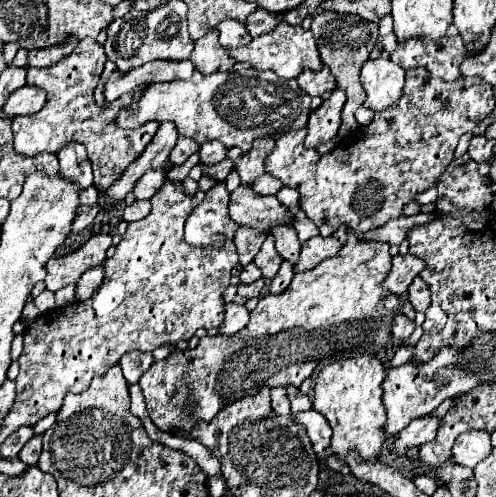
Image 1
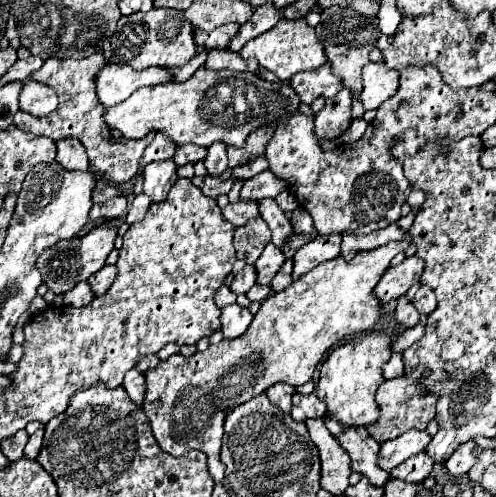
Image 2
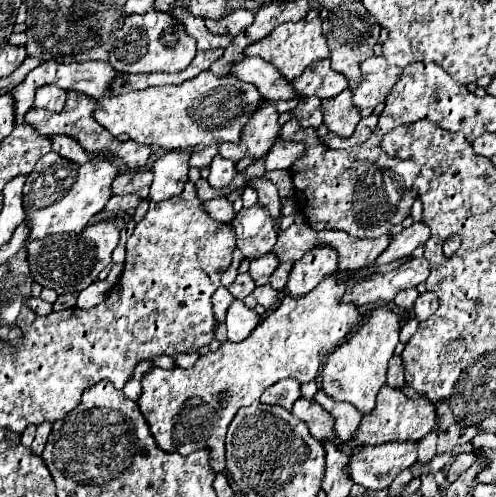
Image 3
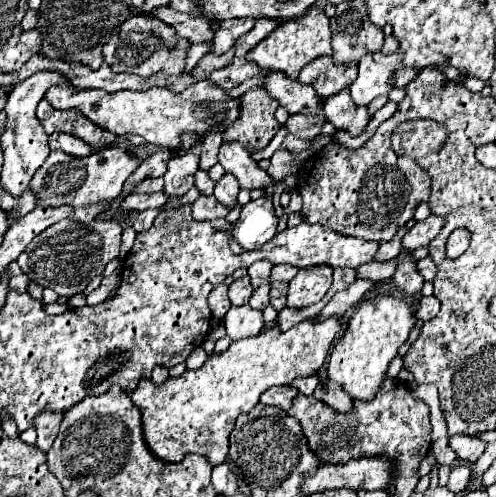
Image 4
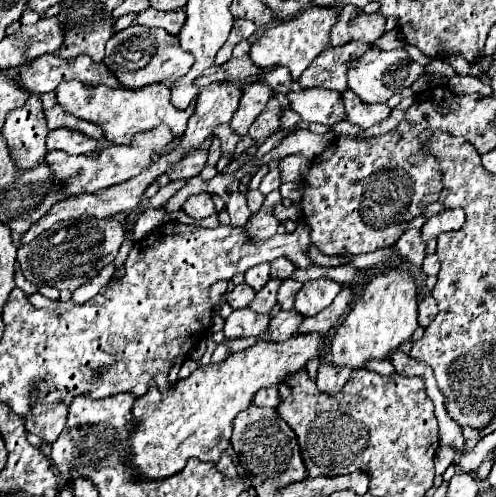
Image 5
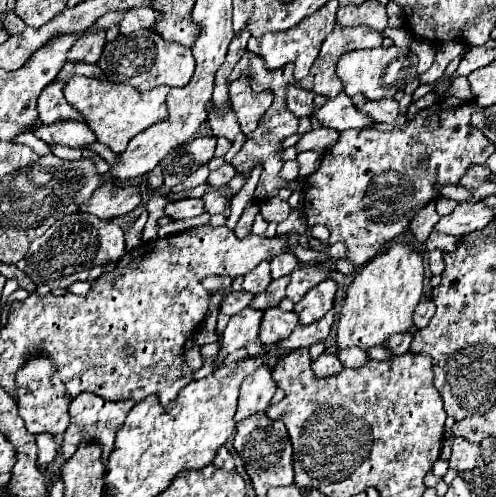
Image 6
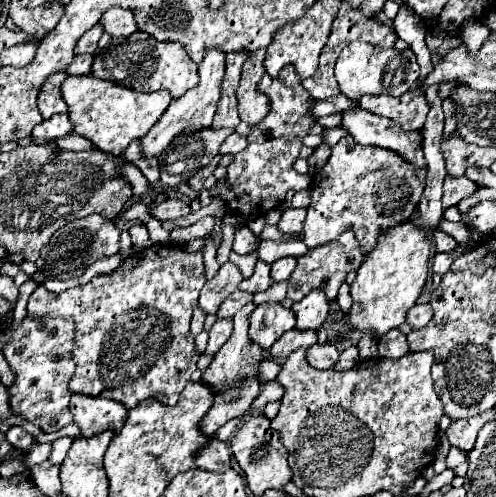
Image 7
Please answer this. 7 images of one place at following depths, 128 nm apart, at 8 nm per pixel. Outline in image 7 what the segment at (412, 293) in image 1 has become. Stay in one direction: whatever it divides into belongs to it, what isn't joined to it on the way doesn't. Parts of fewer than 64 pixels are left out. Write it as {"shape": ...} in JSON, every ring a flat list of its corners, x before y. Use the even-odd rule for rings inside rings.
{"shape":[[416,304,408,316,406,316,406,322,416,330,416,328,422,328,430,322,432,318,432,306,430,304]]}

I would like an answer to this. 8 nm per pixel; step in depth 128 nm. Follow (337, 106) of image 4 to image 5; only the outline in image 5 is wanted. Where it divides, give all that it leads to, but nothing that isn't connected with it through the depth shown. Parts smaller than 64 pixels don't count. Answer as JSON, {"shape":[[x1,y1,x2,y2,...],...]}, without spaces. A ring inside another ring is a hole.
{"shape":[[344,90,340,100,344,100,344,110,346,110,344,120,358,126,360,130,374,126,376,122,384,120,390,114,390,108,386,104,366,104,352,90]]}

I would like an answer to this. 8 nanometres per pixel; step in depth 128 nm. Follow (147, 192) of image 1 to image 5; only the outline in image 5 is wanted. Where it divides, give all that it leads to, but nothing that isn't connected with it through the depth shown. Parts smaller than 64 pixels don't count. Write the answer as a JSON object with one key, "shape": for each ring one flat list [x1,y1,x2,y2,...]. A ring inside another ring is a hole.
{"shape":[[198,148,198,150,186,154,186,156,170,170,170,178,172,178,172,180,186,180,186,182,188,182,190,178,194,178,194,176,198,176,198,174,202,172,204,164,206,164,206,150]]}

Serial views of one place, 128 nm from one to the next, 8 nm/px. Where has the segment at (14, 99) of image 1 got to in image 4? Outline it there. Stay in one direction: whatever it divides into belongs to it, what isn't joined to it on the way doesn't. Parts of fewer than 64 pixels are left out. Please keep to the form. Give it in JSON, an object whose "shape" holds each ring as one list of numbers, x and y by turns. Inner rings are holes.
{"shape":[[202,78,178,94,158,86,152,86,144,92,120,90,114,94,102,90,76,90,76,88,52,86,44,98,56,110,78,108,86,118,90,118,94,124,98,124,100,128,112,134,118,136,138,134,148,144,160,148,174,148,176,154,180,152,180,140,184,132,192,132,198,140,202,140,204,136,208,136,208,132,224,132,240,116,240,98,228,96,228,92,212,84,210,78]]}

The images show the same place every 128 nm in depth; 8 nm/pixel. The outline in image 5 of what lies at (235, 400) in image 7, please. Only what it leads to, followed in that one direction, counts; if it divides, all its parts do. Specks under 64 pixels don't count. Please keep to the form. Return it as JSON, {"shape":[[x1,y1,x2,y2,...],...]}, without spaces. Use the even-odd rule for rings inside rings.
{"shape":[[240,308,240,310,234,310,226,318,224,334,226,334,226,338,260,336,268,328,268,320,270,320,270,316,266,316,266,314,258,314,250,308]]}

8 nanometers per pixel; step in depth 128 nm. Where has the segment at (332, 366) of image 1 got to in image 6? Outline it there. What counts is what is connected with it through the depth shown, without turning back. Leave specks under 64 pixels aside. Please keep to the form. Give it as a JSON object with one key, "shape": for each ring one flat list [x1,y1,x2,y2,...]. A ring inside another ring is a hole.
{"shape":[[394,242,380,256,372,258,362,270,356,274,354,282,348,288,346,304,342,306,338,330,336,330,336,346,338,350,346,350,350,346,358,346,362,350,382,346,392,334,408,332,412,322,412,312,422,298,422,282,424,282,424,260,422,256,406,244]]}

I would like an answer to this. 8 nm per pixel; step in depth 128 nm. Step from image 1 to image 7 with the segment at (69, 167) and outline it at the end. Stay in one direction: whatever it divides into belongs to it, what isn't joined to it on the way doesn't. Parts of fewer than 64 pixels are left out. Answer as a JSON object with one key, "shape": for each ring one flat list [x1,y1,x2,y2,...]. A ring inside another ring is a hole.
{"shape":[[56,114,56,116,40,122,32,130,32,136,38,140,58,140,58,138,72,136,72,134,76,134,76,132,72,130,72,122,70,122,68,114]]}

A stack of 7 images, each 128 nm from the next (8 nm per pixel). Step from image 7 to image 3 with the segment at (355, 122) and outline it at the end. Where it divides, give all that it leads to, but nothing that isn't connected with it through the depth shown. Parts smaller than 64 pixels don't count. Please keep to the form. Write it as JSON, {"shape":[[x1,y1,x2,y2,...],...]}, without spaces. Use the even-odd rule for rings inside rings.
{"shape":[[244,58,242,62,232,64,232,74,242,82,250,82,260,90,260,96,266,100,290,100,296,96,292,84,266,60]]}

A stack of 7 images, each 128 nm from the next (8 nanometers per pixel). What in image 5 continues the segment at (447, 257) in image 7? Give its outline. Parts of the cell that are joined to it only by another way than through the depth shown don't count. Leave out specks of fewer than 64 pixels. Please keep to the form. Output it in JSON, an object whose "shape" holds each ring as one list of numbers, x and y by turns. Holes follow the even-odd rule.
{"shape":[[436,254,426,256,426,258,424,258,424,266,422,266,422,270,424,270,424,274,428,274,428,276,436,276,438,270,440,270,438,256,436,256]]}

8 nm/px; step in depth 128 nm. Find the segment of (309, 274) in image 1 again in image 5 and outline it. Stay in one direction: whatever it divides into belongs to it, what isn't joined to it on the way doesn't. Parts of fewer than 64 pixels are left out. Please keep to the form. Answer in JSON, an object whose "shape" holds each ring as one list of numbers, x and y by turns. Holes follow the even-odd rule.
{"shape":[[462,208,444,210,444,212,440,212,440,214,426,220,426,224,422,228,422,240,428,242,432,238,438,238,442,232,460,230,462,224,464,224,464,210],[318,332,294,334,284,342,258,340,254,346,230,354,224,362,196,368,186,380,178,380,170,390,160,392,152,384,132,406,134,430,130,436,130,462,134,472,156,480,180,472,188,458,216,464,230,444,234,416,250,406,260,388,280,386,288,376,304,370,310,358,322,354,322,346,324,336]]}

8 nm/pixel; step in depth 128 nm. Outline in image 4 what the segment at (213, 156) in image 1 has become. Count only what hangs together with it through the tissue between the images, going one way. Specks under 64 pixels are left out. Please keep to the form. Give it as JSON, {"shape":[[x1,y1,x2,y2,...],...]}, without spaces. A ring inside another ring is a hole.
{"shape":[[226,172,226,174,216,182,216,186,214,186,214,196,216,196,224,206,232,208,232,206,236,204,236,194,238,194,238,190,240,190,240,186,236,184,236,178,234,178,230,172]]}

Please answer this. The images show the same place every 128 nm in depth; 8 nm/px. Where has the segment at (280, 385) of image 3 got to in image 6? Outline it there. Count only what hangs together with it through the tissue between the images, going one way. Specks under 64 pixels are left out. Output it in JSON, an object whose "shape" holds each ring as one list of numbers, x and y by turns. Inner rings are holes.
{"shape":[[260,368,252,376,246,376,240,386,240,400,238,400,238,412,234,416,236,422,244,420,250,414,256,414,260,410,266,412,270,406,270,400,276,392,276,382,272,380,270,368]]}

